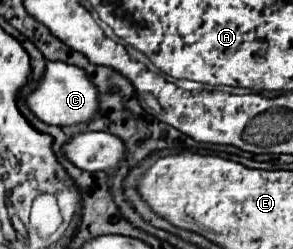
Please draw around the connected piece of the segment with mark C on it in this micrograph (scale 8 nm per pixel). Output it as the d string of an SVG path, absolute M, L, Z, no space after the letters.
M47 62L41 82L33 92L25 96L25 104L45 124L73 126L73 124L89 122L91 116L97 112L99 100L97 100L97 88L89 82L85 70L65 62Z

